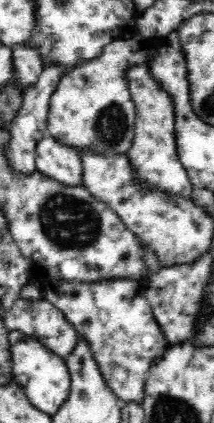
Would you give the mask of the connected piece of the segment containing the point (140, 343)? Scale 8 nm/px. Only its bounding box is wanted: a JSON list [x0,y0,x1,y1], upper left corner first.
[43,277,168,401]

